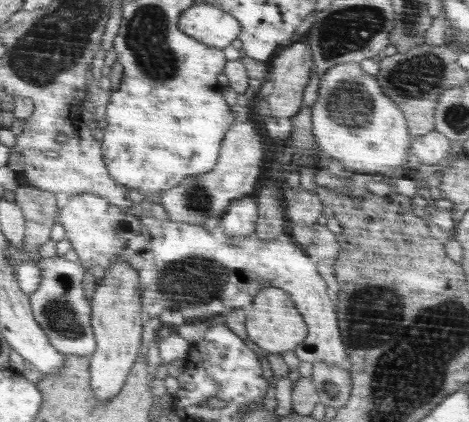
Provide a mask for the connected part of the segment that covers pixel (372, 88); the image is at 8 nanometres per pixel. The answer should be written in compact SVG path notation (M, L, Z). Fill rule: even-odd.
M358 63L340 64L324 72L319 81L318 98L311 107L311 126L318 151L338 160L345 170L379 178L406 175L408 172L408 155L413 152L408 118L400 113L392 98L382 95L374 75L364 72Z

